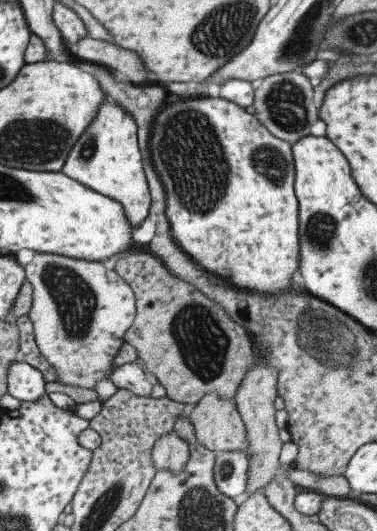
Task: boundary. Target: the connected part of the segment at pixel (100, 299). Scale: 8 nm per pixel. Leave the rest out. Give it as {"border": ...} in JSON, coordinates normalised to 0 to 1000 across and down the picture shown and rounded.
{"border":[[[98,475],[85,492],[66,499],[66,522],[82,533],[88,542],[88,569],[74,595],[88,608],[93,640],[95,646],[101,646],[101,657],[109,661],[111,672],[125,676],[135,691],[146,695],[154,719],[249,734],[260,718],[271,718],[276,712],[292,712],[294,702],[300,701],[297,684],[302,684],[302,672],[318,665],[318,653],[324,653],[324,648],[332,644],[337,620],[353,610],[361,589],[361,573],[358,557],[345,537],[340,537],[340,531],[329,527],[326,522],[318,522],[302,508],[286,508],[271,493],[106,475]]]}

